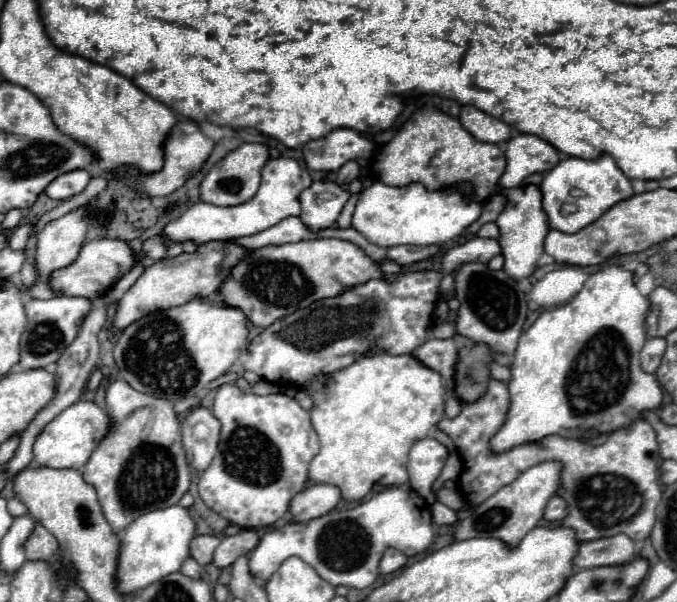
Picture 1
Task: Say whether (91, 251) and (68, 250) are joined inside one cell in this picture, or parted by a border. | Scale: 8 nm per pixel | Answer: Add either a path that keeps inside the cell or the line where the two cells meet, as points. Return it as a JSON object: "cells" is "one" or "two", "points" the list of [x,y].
{"cells":"two","points":[[48,283],[50,276],[56,270],[65,268],[76,260],[83,243],[87,239]]}

